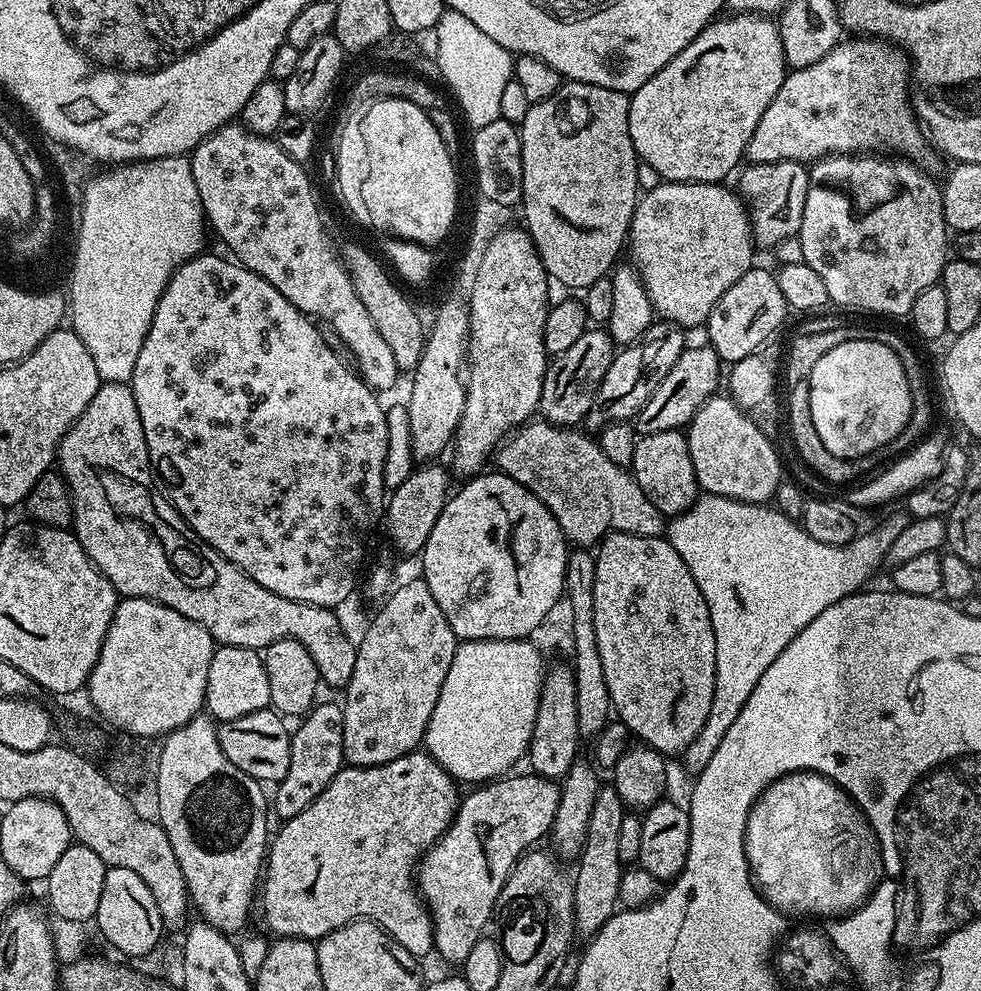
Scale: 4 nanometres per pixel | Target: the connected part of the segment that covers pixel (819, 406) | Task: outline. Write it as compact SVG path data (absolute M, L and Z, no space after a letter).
M843 340L834 350L822 354L814 362L812 373L806 377L809 384L810 411L814 430L822 438L822 446L838 458L858 458L886 446L908 426L912 417L912 387L904 373L902 362L881 340Z

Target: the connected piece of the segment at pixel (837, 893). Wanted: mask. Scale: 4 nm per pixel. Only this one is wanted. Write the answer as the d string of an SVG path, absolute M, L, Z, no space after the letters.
M807 770L789 772L784 776L780 776L752 804L751 812L747 818L747 828L744 831L744 849L747 854L749 872L751 872L756 886L760 889L761 896L773 908L779 909L785 915L808 914L810 916L836 916L835 918L840 918L850 914L871 896L876 885L879 883L879 877L882 872L879 841L876 839L876 834L872 829L867 813L857 807L854 799L840 785L820 773Z

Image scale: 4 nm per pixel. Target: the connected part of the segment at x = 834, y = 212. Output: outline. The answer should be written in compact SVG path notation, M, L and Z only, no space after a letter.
M833 154L815 161L808 173L806 206L802 210L798 237L804 263L822 277L829 301L844 308L907 317L914 306L914 298L939 281L950 259L950 229L944 217L943 197L941 185L937 181L935 184L920 166L907 158Z

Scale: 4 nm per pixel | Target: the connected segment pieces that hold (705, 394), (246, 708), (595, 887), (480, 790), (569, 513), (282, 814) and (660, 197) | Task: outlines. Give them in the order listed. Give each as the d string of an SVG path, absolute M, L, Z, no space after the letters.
M710 346L704 348L685 347L684 353L670 366L670 374L656 384L650 398L642 406L642 410L634 417L634 427L640 436L658 434L662 430L680 430L691 420L692 415L705 404L717 391L716 383L721 383L720 355Z
M229 644L217 647L210 662L204 702L211 719L216 722L242 718L246 714L254 714L258 710L269 707L272 699L263 655L254 648Z
M612 784L601 785L595 796L594 807L587 822L583 849L576 859L573 888L575 931L584 938L590 938L615 915L620 897L621 874L624 864L618 856L619 831L626 807Z
M527 774L528 776L505 775L497 778L487 786L476 786L468 797L461 799L456 805L456 815L452 825L448 827L436 843L420 857L414 873L414 883L432 917L432 943L435 955L445 965L463 965L466 954L474 947L474 942L482 938L488 919L493 919L496 912L496 899L512 867L517 860L533 847L535 840L545 839L546 830L551 829L554 814L558 810L560 789L557 781L547 780L544 776Z
M533 418L521 424L501 443L494 453L494 464L514 482L526 486L554 514L558 526L564 531L565 541L576 546L596 546L609 532L625 532L635 536L664 536L666 517L657 510L654 502L646 498L642 486L625 465L615 464L602 454L599 443L587 436L589 433L576 432L575 427L550 424L543 418Z
M317 703L291 733L290 770L275 785L276 793L270 796L270 812L277 821L283 822L302 814L326 786L345 767L344 758L344 710L339 703Z
M675 182L657 183L657 188L652 188L648 193L645 191L643 195L637 199L636 209L632 215L632 224L628 228L628 238L626 241L627 251L632 251L630 263L635 268L642 286L646 290L646 294L652 303L653 313L657 317L669 320L671 324L678 324L685 330L691 330L695 324L703 325L707 321L710 310L714 310L714 302L718 302L718 298L722 298L722 294L726 290L730 290L730 286L734 286L734 282L738 282L738 278L742 278L742 274L746 274L753 268L754 260L752 260L752 248L754 249L754 241L752 238L752 223L748 220L748 214L744 206L743 200L735 191L732 192L723 183L715 184L678 184Z

